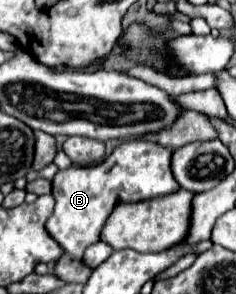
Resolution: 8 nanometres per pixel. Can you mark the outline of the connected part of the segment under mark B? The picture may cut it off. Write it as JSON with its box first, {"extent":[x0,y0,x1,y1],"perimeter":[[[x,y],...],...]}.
{"extent":[45,140,179,258],"perimeter":[[[127,140],[113,150],[113,154],[95,168],[67,168],[53,178],[55,212],[45,228],[51,238],[71,258],[81,258],[85,248],[99,240],[101,228],[119,202],[141,202],[157,196],[167,196],[179,190],[171,174],[171,148],[163,148],[145,140]]]}

